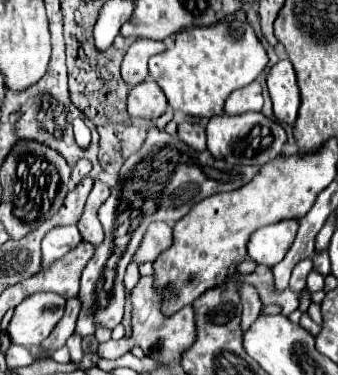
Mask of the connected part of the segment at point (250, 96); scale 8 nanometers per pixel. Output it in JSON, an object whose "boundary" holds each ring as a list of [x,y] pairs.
{"boundary":[[[253,81],[245,89],[237,89],[227,101],[225,101],[225,113],[227,115],[241,115],[247,111],[261,111],[263,97],[261,97],[261,85]]]}

